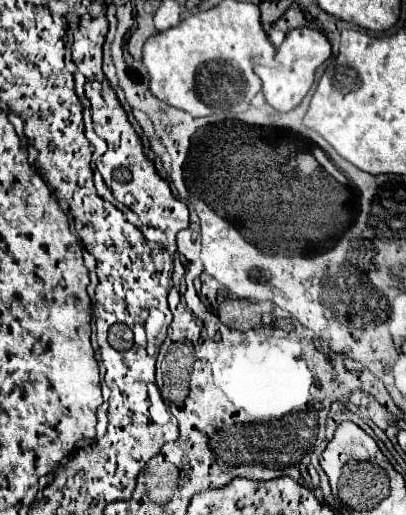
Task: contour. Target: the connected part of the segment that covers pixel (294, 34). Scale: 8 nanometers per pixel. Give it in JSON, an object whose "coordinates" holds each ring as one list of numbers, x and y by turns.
{"coordinates":[[296,28,288,32,284,44,278,48,276,58,270,66,256,66,254,72,262,80,262,92,266,96,266,102,276,108,278,112,290,112,294,110,302,98,308,94,308,90,314,84,314,74,318,66,322,66,332,56,332,48,328,38,312,28]]}

